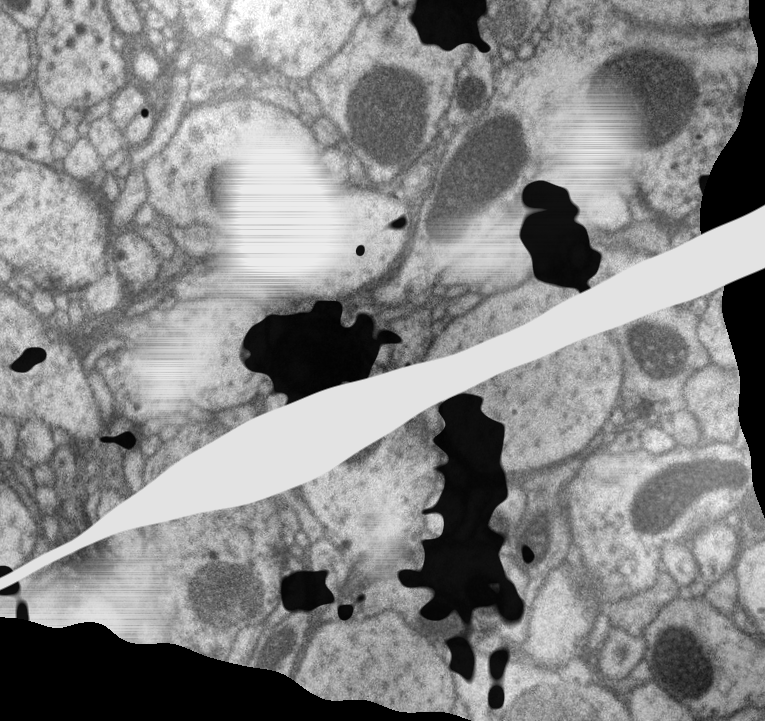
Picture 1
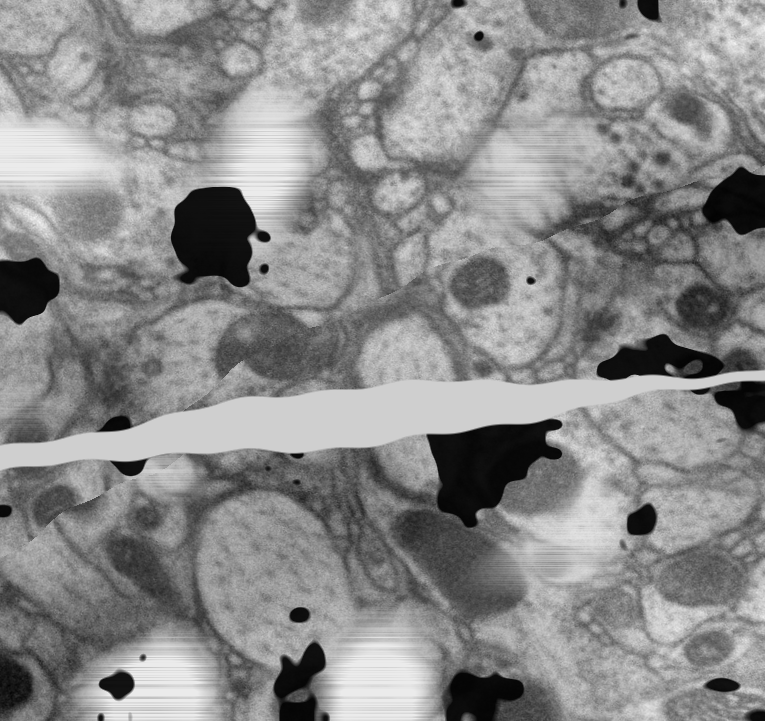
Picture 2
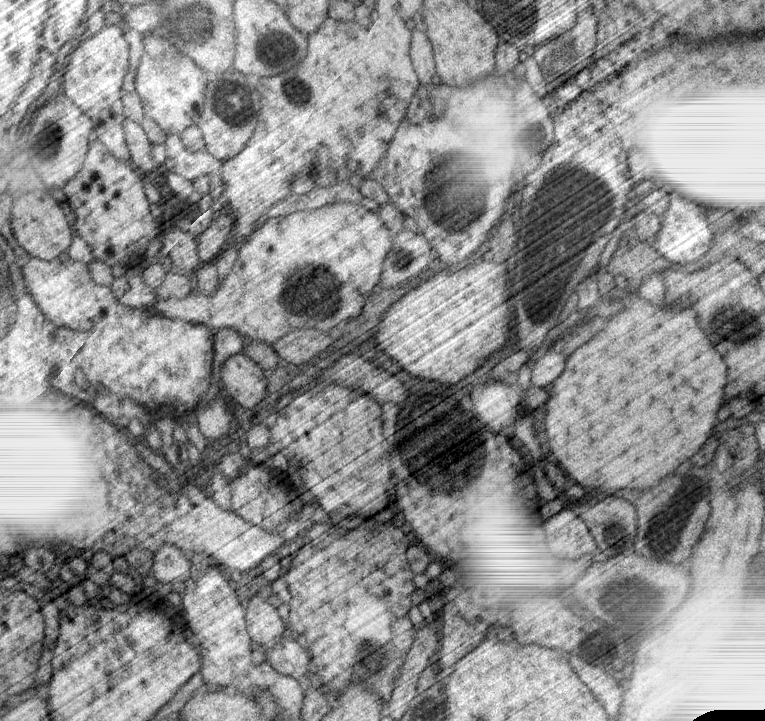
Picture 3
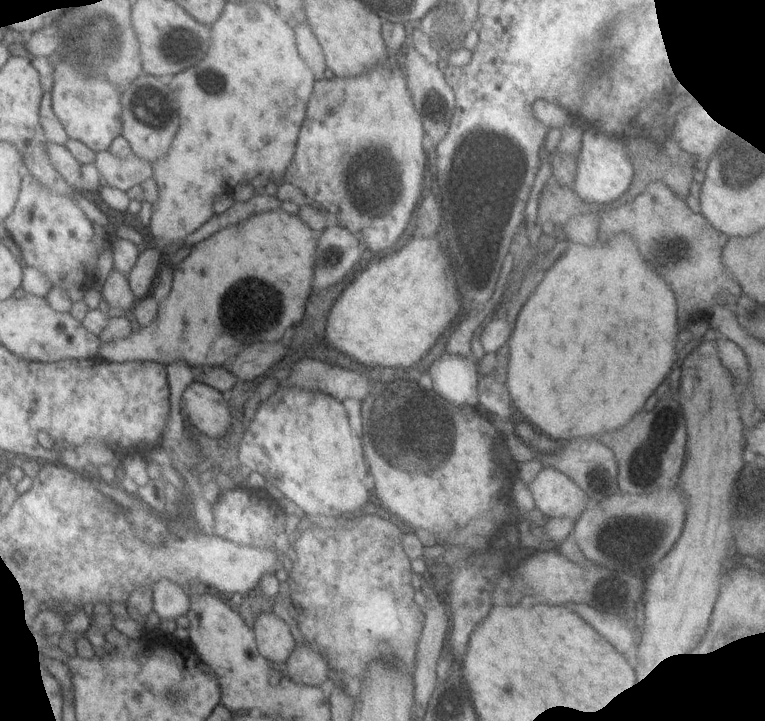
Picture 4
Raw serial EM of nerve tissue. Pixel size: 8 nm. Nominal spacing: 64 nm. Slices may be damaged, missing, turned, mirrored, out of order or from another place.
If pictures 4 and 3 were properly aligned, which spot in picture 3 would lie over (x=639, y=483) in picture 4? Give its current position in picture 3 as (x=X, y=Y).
(x=654, y=546)

